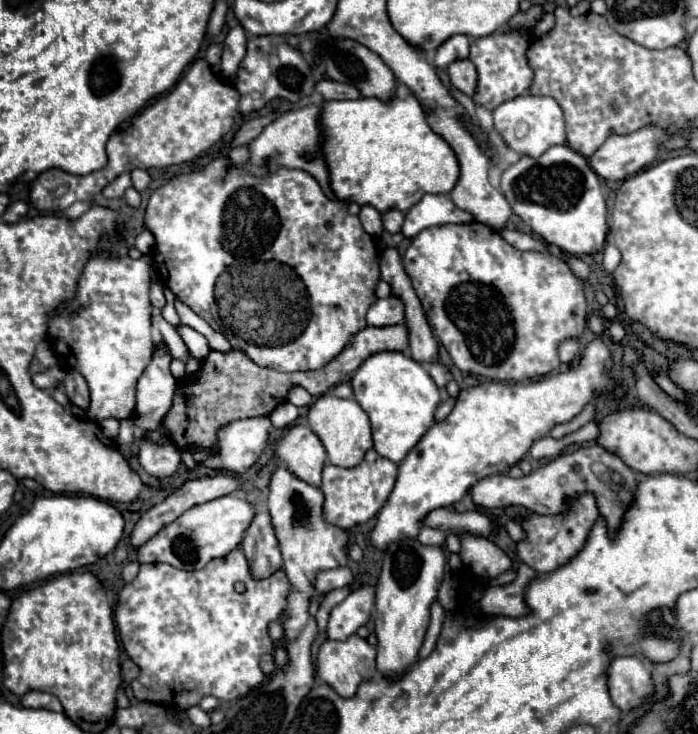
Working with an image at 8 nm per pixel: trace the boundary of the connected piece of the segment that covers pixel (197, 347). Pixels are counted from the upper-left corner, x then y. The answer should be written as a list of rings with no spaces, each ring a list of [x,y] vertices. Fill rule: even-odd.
[[[186,324],[176,326],[176,332],[178,332],[180,338],[186,342],[188,350],[190,350],[190,354],[192,354],[194,358],[198,358],[198,360],[204,360],[204,358],[206,358],[206,354],[210,352],[210,346],[208,346],[206,338],[204,338],[200,332],[196,332],[194,328],[190,328],[190,326],[186,326]]]

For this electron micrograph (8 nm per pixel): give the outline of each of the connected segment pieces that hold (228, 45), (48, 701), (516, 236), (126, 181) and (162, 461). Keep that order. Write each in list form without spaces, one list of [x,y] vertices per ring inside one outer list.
[[[238,24],[238,26],[228,30],[226,40],[224,40],[224,52],[222,52],[220,68],[222,68],[222,74],[226,78],[234,78],[236,76],[238,64],[242,62],[244,54],[246,54],[246,32]]]
[[[28,692],[22,696],[22,706],[26,708],[46,708],[46,710],[54,710],[54,712],[62,712],[62,704],[56,696],[46,694],[46,692]]]
[[[504,228],[504,230],[500,232],[500,236],[502,236],[508,244],[512,244],[514,248],[518,248],[518,250],[526,250],[526,252],[548,252],[546,244],[544,244],[540,238],[528,236],[528,234],[524,234],[524,232]]]
[[[124,172],[124,174],[120,174],[116,180],[112,180],[112,182],[102,190],[102,194],[104,194],[106,198],[122,198],[122,196],[124,196],[124,190],[130,188],[130,186],[132,186],[130,174]]]
[[[168,442],[166,446],[142,444],[138,460],[140,460],[142,468],[148,474],[164,478],[164,476],[172,476],[178,470],[178,466],[180,466],[180,450],[174,448],[172,442]]]

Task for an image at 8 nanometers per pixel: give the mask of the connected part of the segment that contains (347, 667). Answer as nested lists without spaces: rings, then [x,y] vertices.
[[[356,634],[350,636],[348,640],[326,640],[322,646],[320,646],[320,652],[318,652],[318,676],[328,684],[332,686],[340,696],[354,696],[358,686],[366,680],[372,680],[374,674],[376,674],[376,648],[370,646],[366,640],[358,638]]]

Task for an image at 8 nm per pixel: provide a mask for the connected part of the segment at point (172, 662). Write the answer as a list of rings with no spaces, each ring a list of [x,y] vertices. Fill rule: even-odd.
[[[240,546],[224,558],[210,560],[206,568],[196,572],[176,570],[170,564],[142,564],[138,576],[124,584],[124,588],[118,592],[114,614],[124,652],[140,668],[140,676],[130,684],[136,700],[188,710],[198,706],[204,696],[216,696],[224,702],[246,696],[266,678],[258,660],[266,652],[274,652],[274,642],[268,636],[268,624],[280,622],[284,618],[288,594],[290,582],[286,580],[284,568],[276,570],[268,578],[258,580],[250,574],[250,564]],[[236,582],[242,582],[246,590],[236,592]]]

